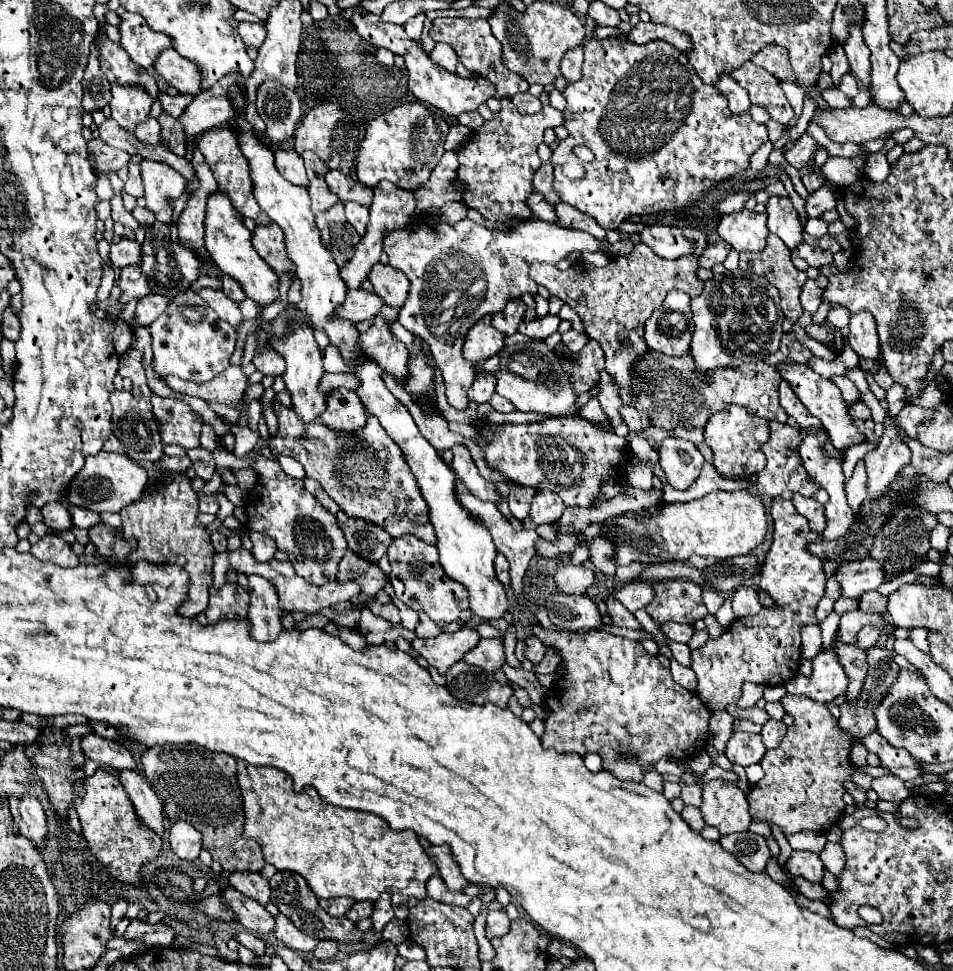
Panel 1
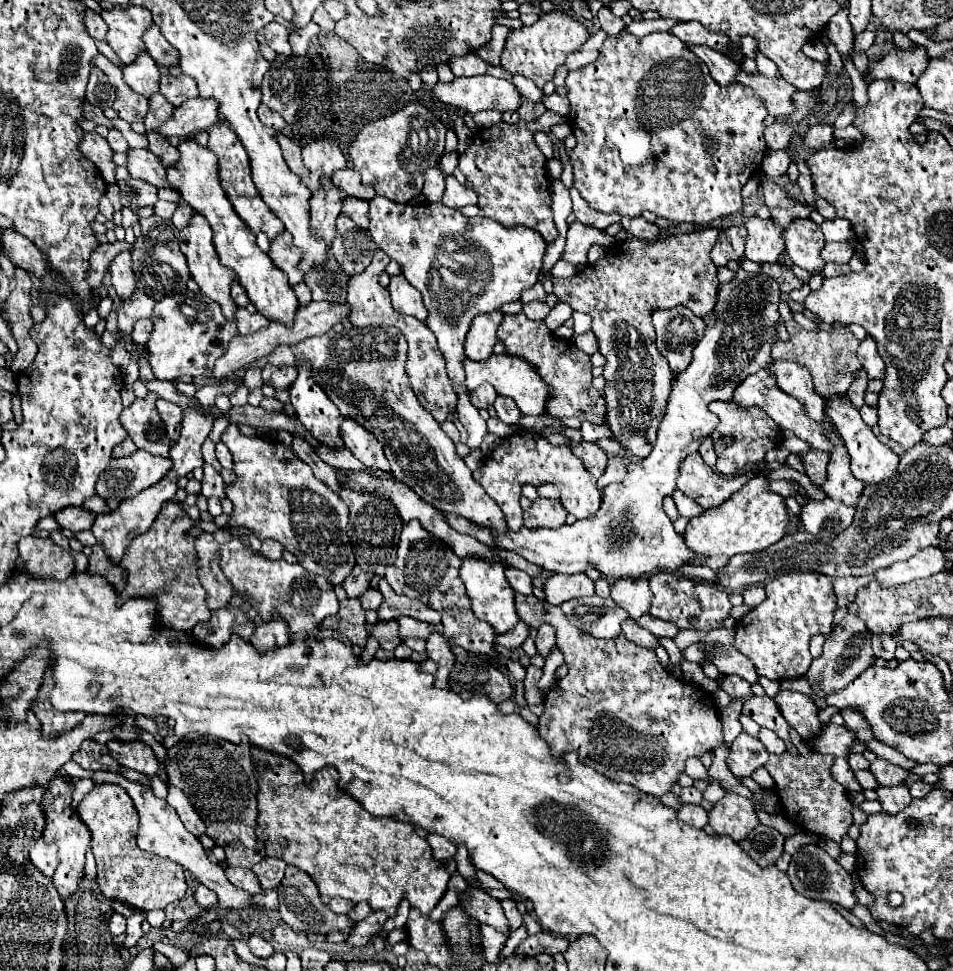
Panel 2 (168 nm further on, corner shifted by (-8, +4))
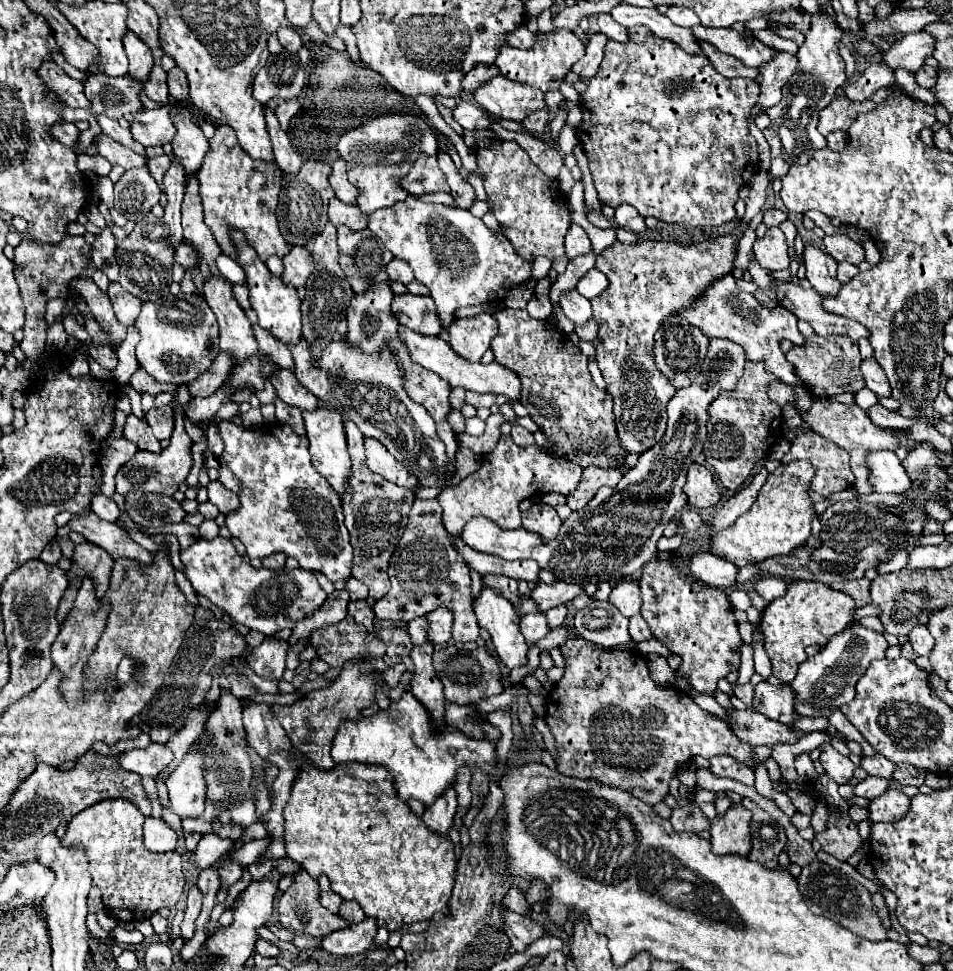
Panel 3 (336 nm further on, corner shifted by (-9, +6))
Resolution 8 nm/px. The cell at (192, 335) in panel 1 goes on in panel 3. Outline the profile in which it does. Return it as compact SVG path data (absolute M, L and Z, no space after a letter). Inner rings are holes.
M170 295L166 301L148 301L142 305L142 313L134 323L142 335L136 345L136 357L140 365L162 383L190 383L202 371L206 371L218 349L218 321L214 319L214 311L200 295Z

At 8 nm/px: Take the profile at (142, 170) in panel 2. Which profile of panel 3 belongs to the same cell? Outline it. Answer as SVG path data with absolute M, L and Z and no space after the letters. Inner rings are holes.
M100 133L96 139L96 145L98 145L98 153L102 157L106 157L112 165L122 165L124 169L134 169L134 167L144 167L146 165L146 157L144 155L138 155L134 151L130 151L128 147L112 141L108 135Z

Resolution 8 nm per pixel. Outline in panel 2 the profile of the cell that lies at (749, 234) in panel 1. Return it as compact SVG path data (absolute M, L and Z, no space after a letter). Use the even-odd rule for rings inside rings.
M749 217L745 227L749 231L745 257L759 265L777 263L779 255L785 251L783 229L779 225L773 225L773 221L763 221L759 217Z

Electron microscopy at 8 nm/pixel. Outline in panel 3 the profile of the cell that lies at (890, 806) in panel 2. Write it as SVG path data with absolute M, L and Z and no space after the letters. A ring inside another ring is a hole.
M888 789L884 795L870 801L870 807L868 807L870 817L868 819L872 823L876 823L876 821L890 823L890 821L906 817L908 809L910 809L910 797L898 789Z

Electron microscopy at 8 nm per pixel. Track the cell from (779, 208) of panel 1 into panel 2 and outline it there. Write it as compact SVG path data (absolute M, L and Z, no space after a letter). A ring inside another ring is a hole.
M797 219L783 231L791 261L809 273L823 273L825 261L821 249L825 245L821 229L811 219Z

